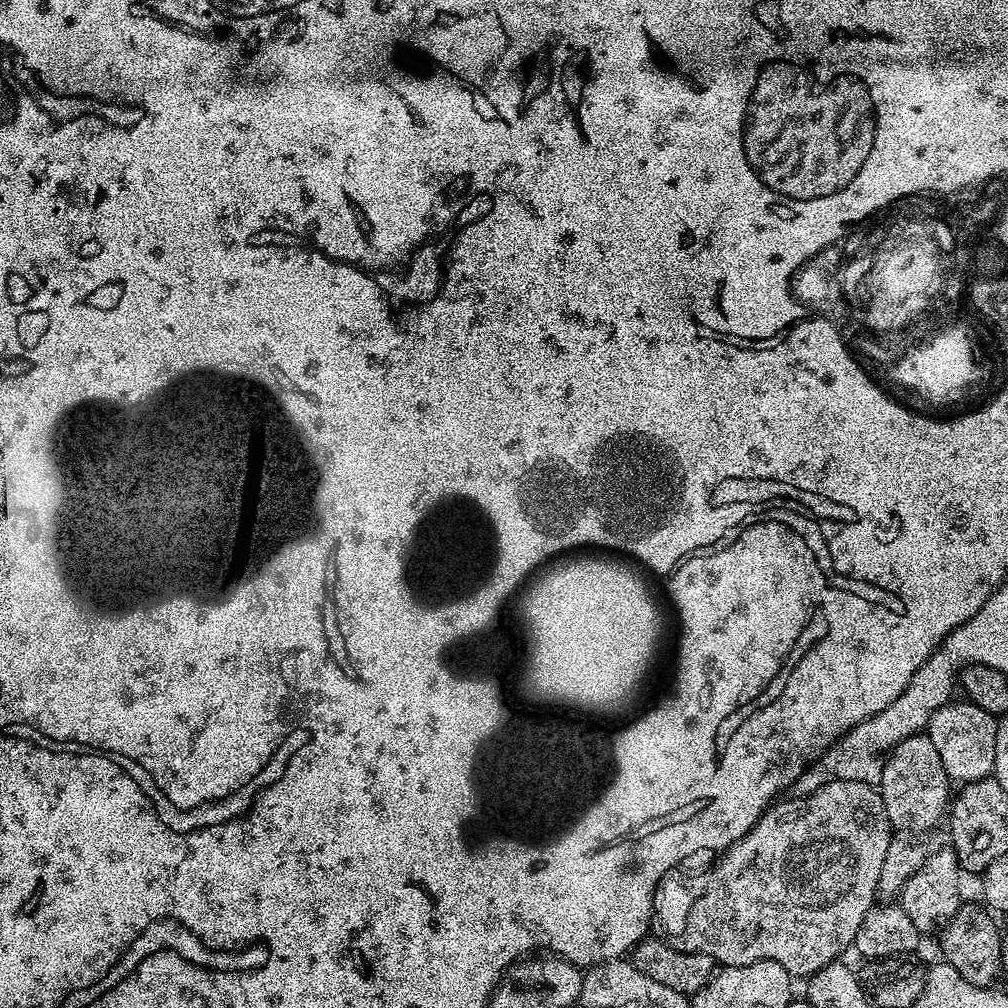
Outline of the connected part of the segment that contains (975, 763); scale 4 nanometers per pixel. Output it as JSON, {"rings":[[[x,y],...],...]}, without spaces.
{"rings":[[[949,702],[944,704],[934,715],[928,720],[926,735],[932,739],[938,755],[942,757],[942,766],[946,770],[949,781],[956,782],[960,780],[961,785],[969,784],[975,780],[987,780],[993,775],[995,766],[995,732],[997,725],[997,717],[991,716],[986,710],[982,710],[971,702],[963,702],[964,704],[956,704],[957,702]]]}

